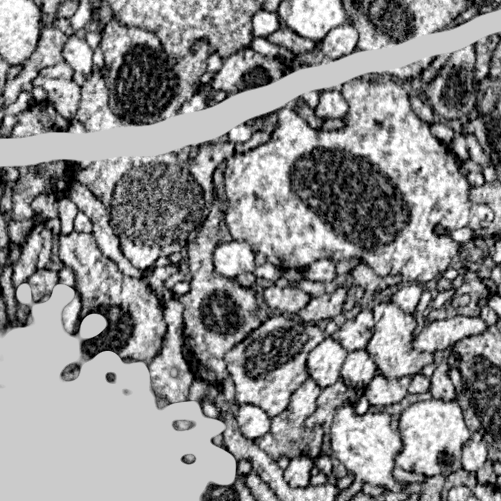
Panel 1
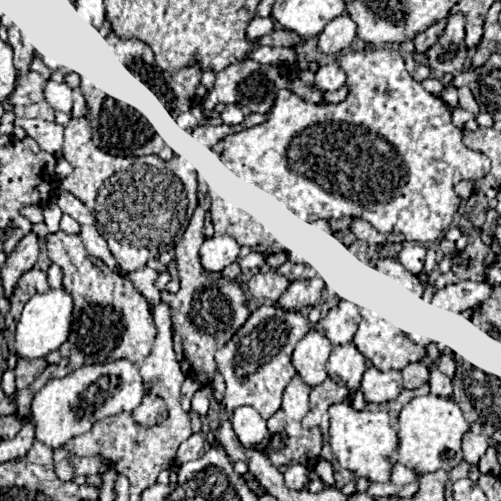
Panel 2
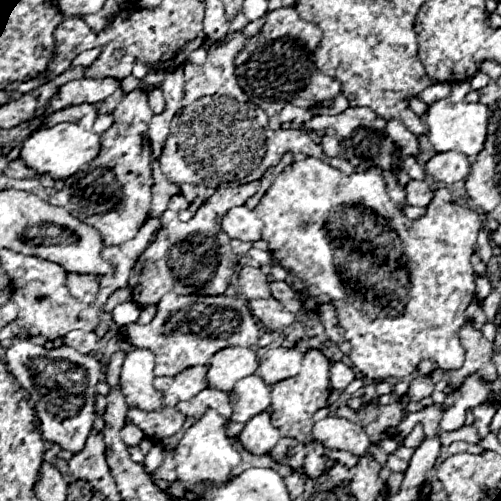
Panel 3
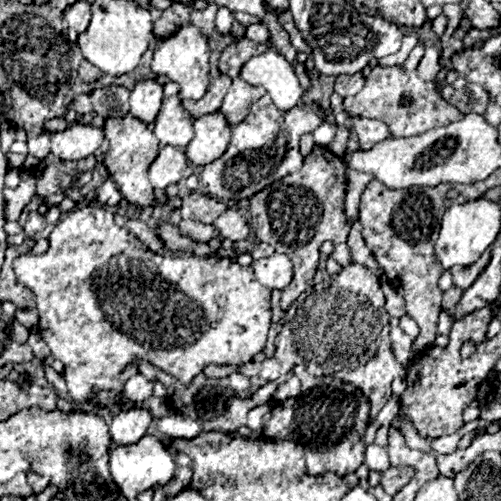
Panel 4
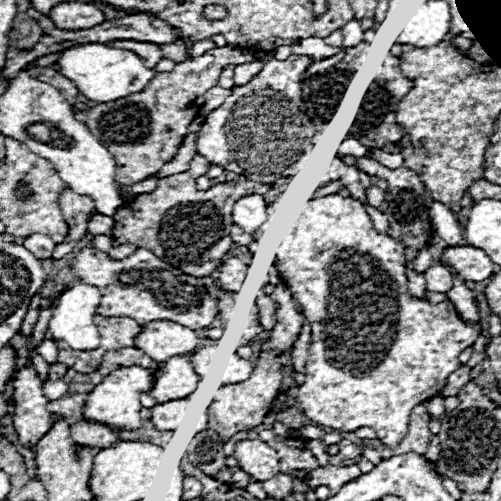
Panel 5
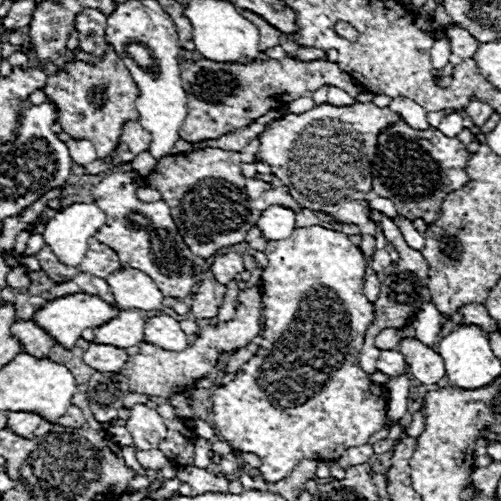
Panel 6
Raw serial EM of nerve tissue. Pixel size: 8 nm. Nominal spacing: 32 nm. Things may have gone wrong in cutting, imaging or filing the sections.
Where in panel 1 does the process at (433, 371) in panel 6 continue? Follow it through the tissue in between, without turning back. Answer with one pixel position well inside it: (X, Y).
(340, 43)

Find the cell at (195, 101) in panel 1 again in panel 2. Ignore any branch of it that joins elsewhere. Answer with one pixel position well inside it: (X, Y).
(188, 119)

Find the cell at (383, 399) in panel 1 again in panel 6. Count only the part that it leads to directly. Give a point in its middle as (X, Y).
(102, 359)

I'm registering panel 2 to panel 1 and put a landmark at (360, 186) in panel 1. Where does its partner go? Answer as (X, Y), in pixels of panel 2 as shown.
(357, 151)

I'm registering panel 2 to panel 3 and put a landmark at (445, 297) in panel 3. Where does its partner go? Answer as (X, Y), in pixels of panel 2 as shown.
(427, 129)

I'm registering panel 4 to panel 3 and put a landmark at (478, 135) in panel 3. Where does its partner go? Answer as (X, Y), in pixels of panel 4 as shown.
(119, 469)

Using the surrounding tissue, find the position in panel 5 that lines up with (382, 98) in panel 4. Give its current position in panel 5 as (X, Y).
(35, 212)

